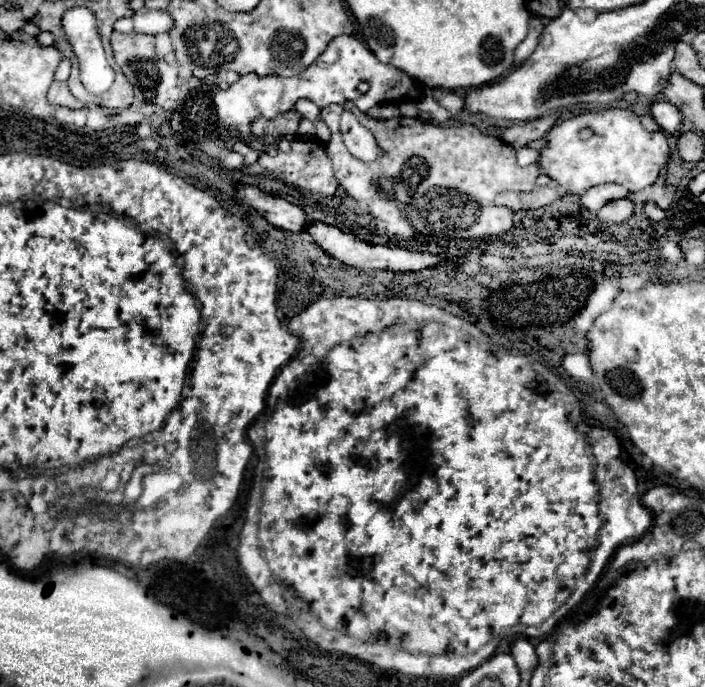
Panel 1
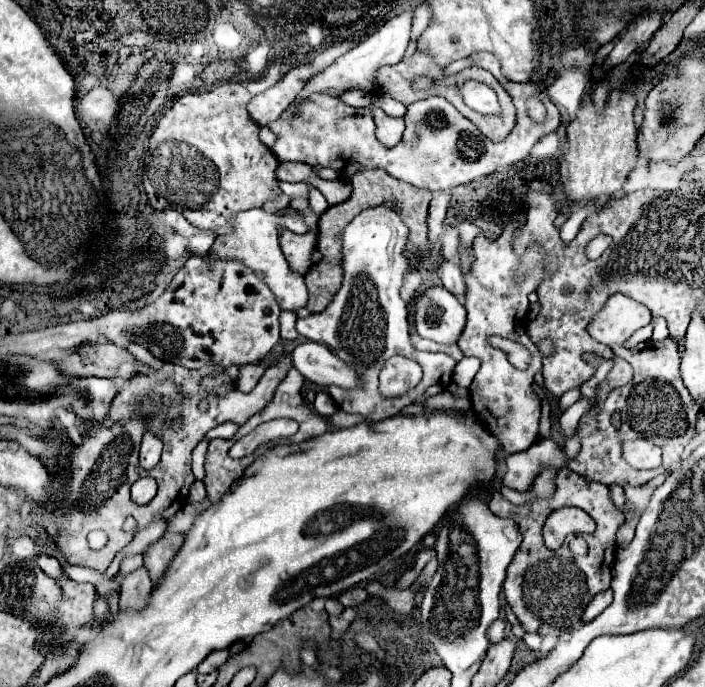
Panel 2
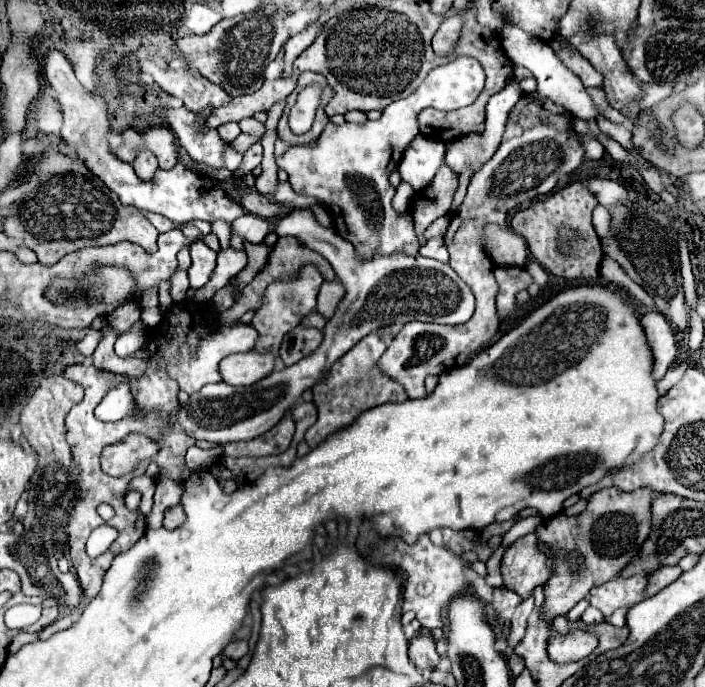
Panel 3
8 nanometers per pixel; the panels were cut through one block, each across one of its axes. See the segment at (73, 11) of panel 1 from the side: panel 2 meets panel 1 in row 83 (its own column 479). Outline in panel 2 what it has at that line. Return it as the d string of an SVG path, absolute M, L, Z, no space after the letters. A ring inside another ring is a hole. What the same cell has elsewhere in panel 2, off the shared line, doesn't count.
M466 80L456 90L464 98L466 106L470 106L472 110L476 110L480 114L488 114L488 116L500 114L500 104L498 104L496 92L492 88L488 88L486 84L476 82L476 80Z

